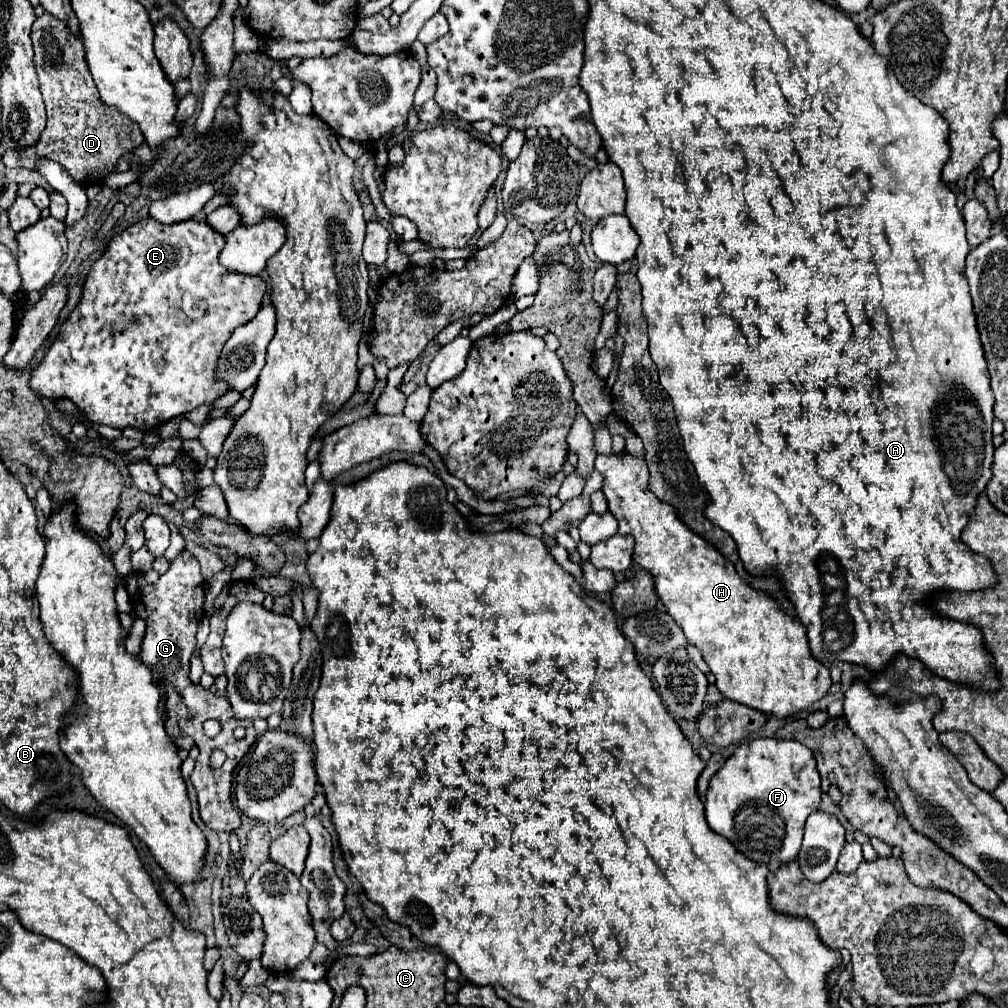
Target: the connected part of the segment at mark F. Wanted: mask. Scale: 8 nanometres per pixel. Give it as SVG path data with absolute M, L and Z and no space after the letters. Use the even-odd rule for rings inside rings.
M775 738L741 744L709 782L705 796L707 824L753 862L795 860L801 848L805 820L821 802L819 786L817 764L805 744Z

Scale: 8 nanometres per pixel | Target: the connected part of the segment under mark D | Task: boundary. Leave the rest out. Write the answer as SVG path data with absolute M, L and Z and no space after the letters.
M45 12L33 22L31 40L35 48L33 60L39 76L39 88L47 106L47 128L37 144L5 150L3 164L9 168L19 166L31 170L35 158L49 156L57 160L75 182L81 182L81 186L103 184L103 180L115 170L117 160L125 152L133 152L141 146L141 130L117 108L105 106L99 100L97 86L85 66L81 40L71 34L67 22L61 22Z

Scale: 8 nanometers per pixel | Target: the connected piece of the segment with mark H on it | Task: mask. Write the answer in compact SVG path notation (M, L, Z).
M627 452L597 454L595 470L603 474L601 490L609 502L609 512L619 522L619 534L631 534L635 538L633 560L653 576L655 592L665 604L667 614L683 628L687 642L699 648L703 660L717 678L715 684L719 692L725 698L783 718L809 708L829 692L833 684L829 668L811 656L805 626L797 618L789 616L775 598L741 580L733 562L725 560L725 556L699 534L691 532L685 522L681 522L677 508L661 502L649 490L649 470L643 458L635 458Z

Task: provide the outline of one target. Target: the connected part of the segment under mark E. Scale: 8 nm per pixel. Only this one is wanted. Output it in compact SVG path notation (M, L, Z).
M143 218L131 226L127 226L125 230L117 232L113 236L113 240L109 242L105 254L93 264L85 284L83 284L83 296L77 304L77 308L71 312L69 320L63 322L61 332L57 336L57 340L53 342L53 346L49 348L49 352L45 354L43 362L33 370L31 374L31 388L45 398L69 398L77 404L77 408L91 420L97 424L105 424L111 428L135 428L141 432L151 432L159 426L163 426L167 420L187 414L193 408L201 406L201 404L211 404L215 398L223 396L227 392L227 386L223 382L215 380L215 362L227 342L227 338L233 334L233 330L245 322L249 322L261 308L261 298L265 294L265 282L259 276L253 278L245 278L243 274L229 274L219 262L217 262L217 254L221 252L221 246L225 238L221 238L221 234L209 230L207 222L197 222L197 220L185 220L185 222L177 222L177 224L161 224L155 218Z

